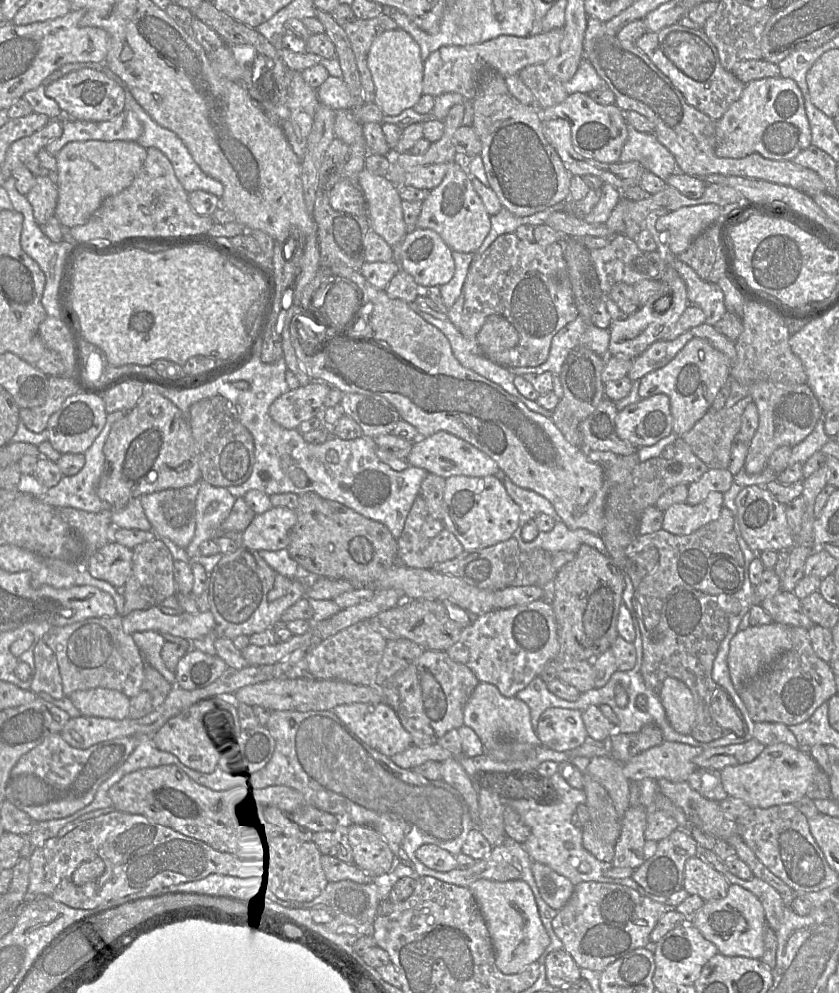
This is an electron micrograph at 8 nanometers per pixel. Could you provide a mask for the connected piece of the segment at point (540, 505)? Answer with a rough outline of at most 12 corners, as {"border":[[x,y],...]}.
{"border":[[503,484],[520,507],[520,520],[513,537],[522,552],[521,531],[528,520],[546,514],[557,520],[553,505],[540,494],[515,485]]}

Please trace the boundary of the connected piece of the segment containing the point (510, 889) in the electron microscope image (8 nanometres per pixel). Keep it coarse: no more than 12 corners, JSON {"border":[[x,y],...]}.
{"border":[[529,885],[468,888],[497,968],[517,974],[550,944]]}

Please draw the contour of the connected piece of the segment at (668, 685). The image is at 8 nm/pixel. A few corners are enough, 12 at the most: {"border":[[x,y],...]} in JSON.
{"border":[[667,677],[658,695],[671,727],[690,734],[690,689]]}

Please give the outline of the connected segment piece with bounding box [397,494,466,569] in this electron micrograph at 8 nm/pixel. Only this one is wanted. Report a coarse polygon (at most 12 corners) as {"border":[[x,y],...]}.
{"border":[[419,494],[398,538],[398,562],[432,569],[466,551],[444,528],[427,538]]}

